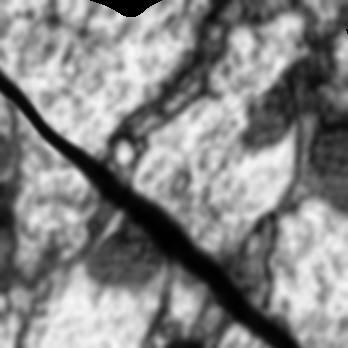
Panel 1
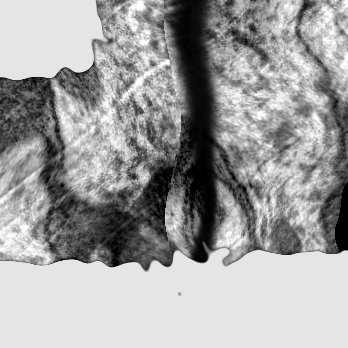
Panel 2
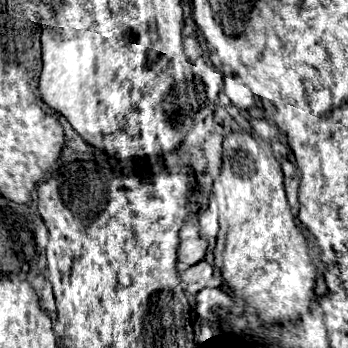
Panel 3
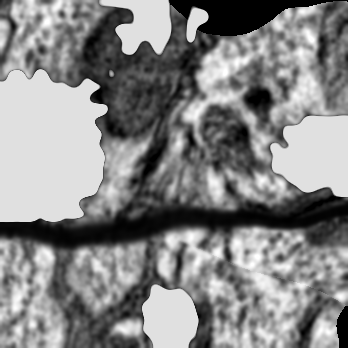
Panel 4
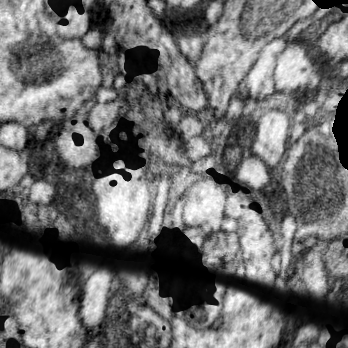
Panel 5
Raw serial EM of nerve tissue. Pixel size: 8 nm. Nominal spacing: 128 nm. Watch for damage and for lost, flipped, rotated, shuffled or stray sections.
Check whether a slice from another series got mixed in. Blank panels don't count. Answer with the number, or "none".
5

